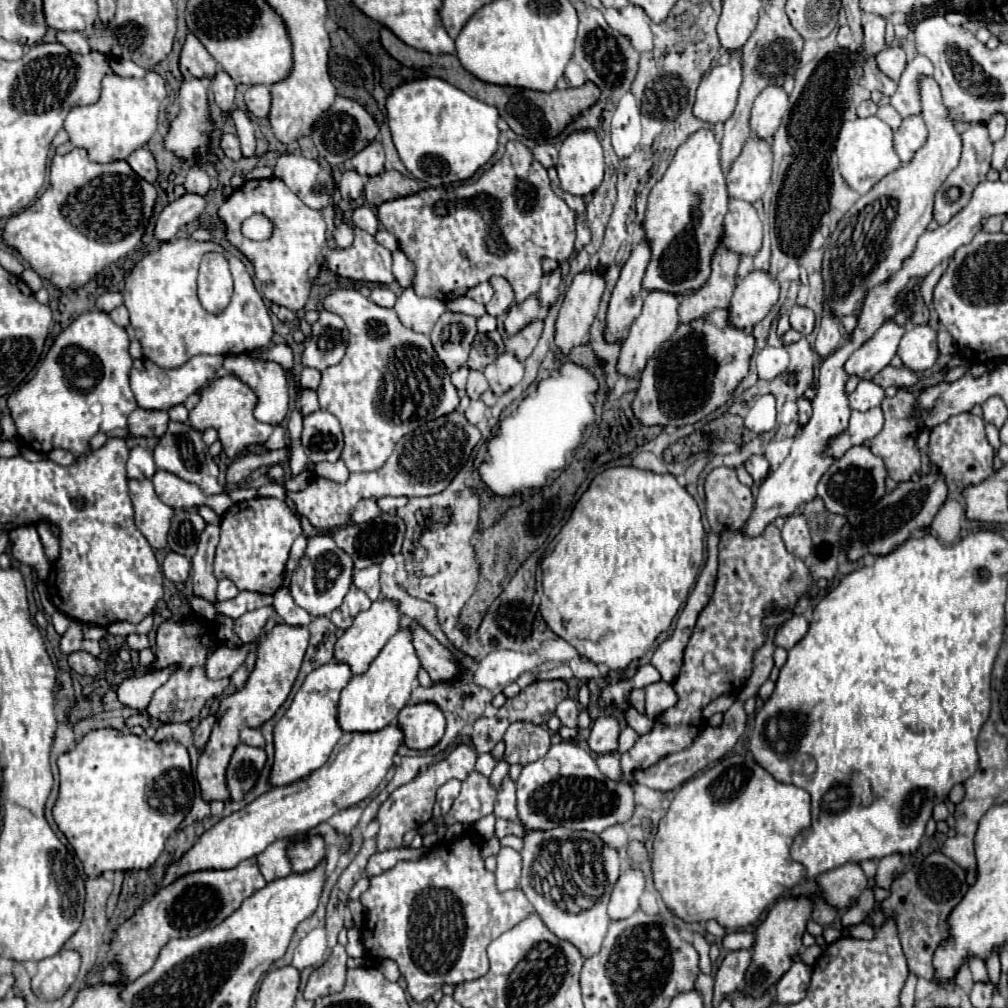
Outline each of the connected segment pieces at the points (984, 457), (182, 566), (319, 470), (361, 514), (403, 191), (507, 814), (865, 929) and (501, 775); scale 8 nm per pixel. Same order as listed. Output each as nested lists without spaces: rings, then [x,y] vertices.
[[[971,412],[951,416],[933,428],[927,450],[931,466],[941,472],[947,482],[955,482],[959,488],[981,484],[993,474],[993,448],[985,438],[983,418],[973,416]]]
[[[175,552],[167,554],[167,558],[163,562],[163,574],[165,574],[165,578],[169,578],[175,584],[187,582],[189,570],[191,570],[191,562],[185,556],[175,554]]]
[[[337,460],[337,462],[317,464],[315,466],[315,474],[317,476],[323,476],[323,478],[329,478],[329,480],[335,480],[335,482],[343,482],[343,480],[347,480],[349,470],[345,468],[343,460]]]
[[[363,498],[359,500],[359,504],[355,506],[355,512],[353,512],[353,522],[355,524],[361,524],[361,522],[367,522],[367,520],[373,520],[375,516],[381,514],[381,508],[377,506],[377,500],[373,498]]]
[[[385,170],[373,178],[367,178],[365,184],[365,198],[369,204],[379,206],[383,202],[401,198],[401,196],[411,196],[417,194],[421,186],[417,184],[415,178],[407,178],[399,174],[397,170]]]
[[[507,778],[503,784],[503,790],[497,794],[495,800],[495,818],[505,818],[509,822],[515,820],[515,784]]]
[[[861,923],[845,930],[845,935],[862,940],[871,940],[871,938],[874,936],[874,930],[871,925]]]
[[[503,760],[497,762],[497,766],[493,768],[493,772],[491,772],[491,776],[489,776],[489,784],[491,784],[491,788],[493,788],[495,792],[501,790],[501,784],[503,784],[507,772],[509,772],[509,764],[503,762]]]

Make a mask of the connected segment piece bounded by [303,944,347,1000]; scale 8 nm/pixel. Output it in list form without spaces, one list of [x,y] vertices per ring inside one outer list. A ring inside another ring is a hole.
[[[337,944],[331,952],[331,956],[325,960],[323,966],[315,968],[305,984],[303,998],[305,1000],[317,1000],[327,994],[335,994],[343,990],[345,974],[347,974],[347,954],[341,944]]]

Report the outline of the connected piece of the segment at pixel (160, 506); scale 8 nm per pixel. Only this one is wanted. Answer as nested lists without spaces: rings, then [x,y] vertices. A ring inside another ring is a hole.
[[[129,480],[129,496],[133,500],[137,528],[153,550],[165,550],[175,510],[155,496],[151,480]]]

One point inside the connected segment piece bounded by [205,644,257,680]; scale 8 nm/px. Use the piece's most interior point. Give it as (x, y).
(224, 662)

